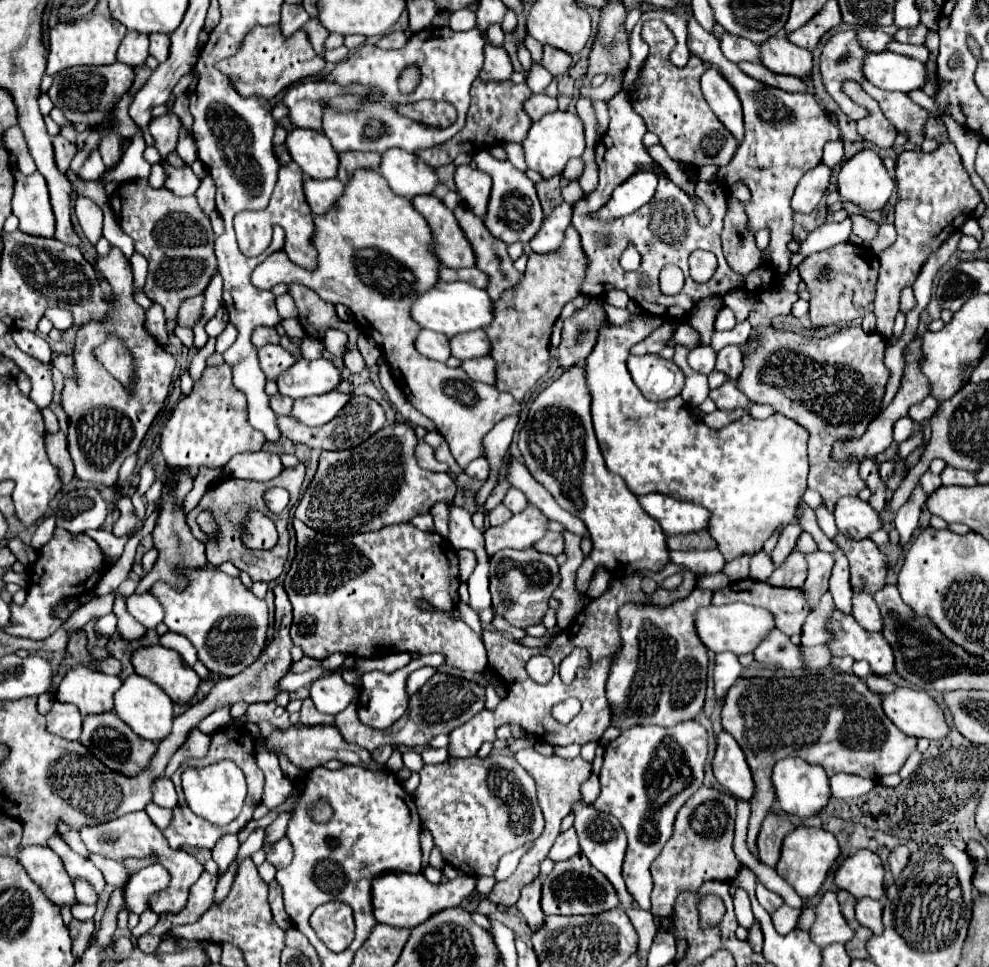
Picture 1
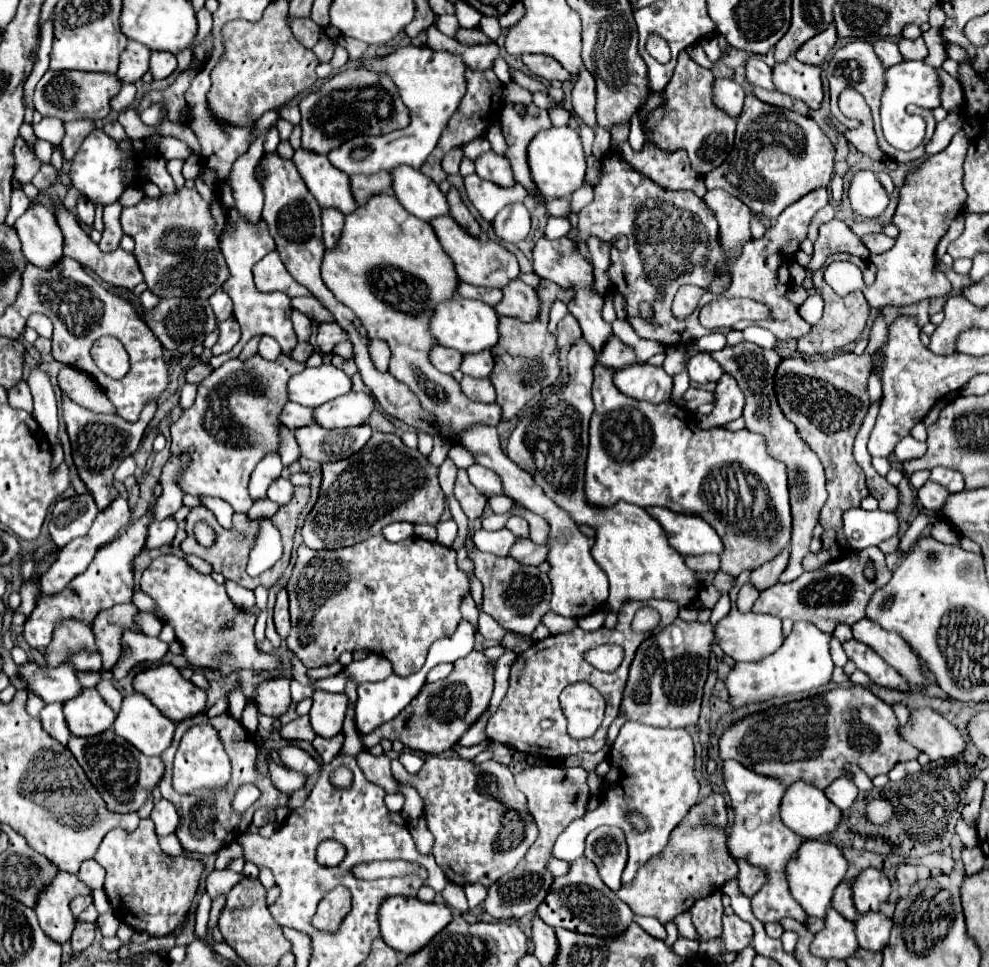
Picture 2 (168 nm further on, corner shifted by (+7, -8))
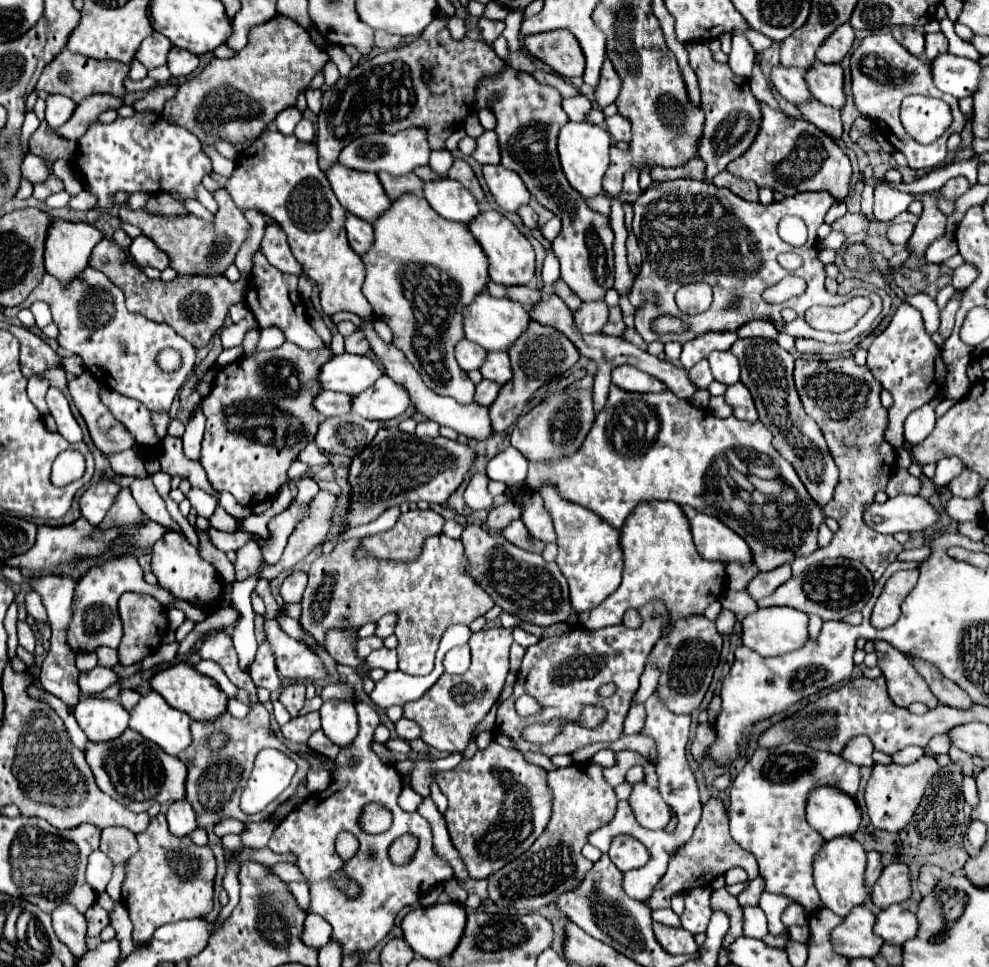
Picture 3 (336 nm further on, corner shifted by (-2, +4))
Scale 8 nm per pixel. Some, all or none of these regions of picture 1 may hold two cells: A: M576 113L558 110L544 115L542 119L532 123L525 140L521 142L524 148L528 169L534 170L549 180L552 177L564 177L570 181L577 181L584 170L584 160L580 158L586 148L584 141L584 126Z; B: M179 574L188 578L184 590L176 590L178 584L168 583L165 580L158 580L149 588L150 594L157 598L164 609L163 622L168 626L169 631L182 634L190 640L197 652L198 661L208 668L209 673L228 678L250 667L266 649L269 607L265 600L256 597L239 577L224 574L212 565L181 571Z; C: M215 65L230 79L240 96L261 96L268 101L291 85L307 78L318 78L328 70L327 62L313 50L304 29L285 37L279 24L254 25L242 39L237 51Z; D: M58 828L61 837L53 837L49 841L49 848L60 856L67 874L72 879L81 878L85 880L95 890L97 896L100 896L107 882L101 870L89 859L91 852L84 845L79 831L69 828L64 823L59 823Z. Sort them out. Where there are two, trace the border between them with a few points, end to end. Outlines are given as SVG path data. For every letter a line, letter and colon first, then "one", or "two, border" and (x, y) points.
A: two, border (579, 157), (571, 158), (566, 163), (560, 174), (561, 176)
B: one
C: one
D: two, border (62, 836), (75, 851), (88, 859)

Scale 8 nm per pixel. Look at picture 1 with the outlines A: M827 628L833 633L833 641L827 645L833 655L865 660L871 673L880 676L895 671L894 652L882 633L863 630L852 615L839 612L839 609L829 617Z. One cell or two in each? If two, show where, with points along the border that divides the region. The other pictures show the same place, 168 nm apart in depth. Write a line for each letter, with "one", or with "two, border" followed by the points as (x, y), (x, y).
A: one

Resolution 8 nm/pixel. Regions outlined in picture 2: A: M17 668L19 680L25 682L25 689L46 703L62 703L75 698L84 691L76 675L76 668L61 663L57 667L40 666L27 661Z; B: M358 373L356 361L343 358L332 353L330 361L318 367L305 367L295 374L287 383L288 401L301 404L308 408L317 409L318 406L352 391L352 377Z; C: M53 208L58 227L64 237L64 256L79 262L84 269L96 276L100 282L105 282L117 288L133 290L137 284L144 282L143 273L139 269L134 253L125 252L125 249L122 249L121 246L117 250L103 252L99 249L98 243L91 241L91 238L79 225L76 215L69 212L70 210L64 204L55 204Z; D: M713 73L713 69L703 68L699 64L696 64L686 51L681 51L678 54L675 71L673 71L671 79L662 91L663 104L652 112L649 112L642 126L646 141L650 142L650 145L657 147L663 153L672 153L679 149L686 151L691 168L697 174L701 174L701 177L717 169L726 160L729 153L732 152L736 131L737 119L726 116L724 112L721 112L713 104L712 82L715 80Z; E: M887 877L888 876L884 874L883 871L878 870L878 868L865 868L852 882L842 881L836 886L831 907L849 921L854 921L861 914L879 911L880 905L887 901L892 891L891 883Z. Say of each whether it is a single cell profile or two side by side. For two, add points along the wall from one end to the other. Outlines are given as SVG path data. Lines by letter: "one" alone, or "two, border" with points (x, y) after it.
A: one
B: two, border (330, 360), (335, 366), (351, 377)
C: one
D: one
E: two, border (851, 882), (852, 902), (859, 914)

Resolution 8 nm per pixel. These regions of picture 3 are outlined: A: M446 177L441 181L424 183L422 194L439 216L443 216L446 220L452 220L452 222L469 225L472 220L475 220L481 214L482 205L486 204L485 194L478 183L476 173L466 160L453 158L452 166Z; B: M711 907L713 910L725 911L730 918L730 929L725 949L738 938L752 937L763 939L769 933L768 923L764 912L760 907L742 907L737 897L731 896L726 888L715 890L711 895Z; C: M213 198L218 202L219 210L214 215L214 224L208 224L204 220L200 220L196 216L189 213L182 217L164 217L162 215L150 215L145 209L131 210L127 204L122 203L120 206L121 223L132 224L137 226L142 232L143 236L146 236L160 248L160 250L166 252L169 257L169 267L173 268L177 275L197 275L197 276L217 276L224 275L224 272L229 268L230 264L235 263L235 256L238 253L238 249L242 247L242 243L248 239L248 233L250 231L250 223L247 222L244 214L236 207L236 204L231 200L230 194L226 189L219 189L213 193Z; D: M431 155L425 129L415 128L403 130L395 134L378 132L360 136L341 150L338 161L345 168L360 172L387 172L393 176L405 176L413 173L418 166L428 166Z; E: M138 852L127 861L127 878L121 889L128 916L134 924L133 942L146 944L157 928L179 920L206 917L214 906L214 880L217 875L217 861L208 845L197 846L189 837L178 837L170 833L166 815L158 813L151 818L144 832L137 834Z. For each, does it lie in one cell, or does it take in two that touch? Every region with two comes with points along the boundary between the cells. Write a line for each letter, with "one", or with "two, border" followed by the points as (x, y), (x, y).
A: two, border (446, 178), (457, 180), (482, 204)
B: two, border (743, 907), (743, 922), (743, 936)
C: one
D: one
E: one

